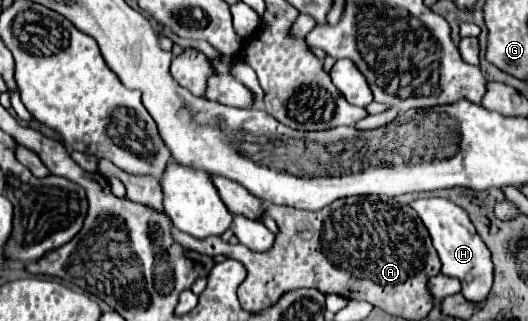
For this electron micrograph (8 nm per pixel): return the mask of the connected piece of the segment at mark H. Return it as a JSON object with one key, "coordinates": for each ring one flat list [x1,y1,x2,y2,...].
{"coordinates":[[417,198,411,202,411,208,417,212,417,216,431,234,433,246,443,262,441,272,445,276,455,276,461,280,463,284,461,294,465,296,465,300,481,304,487,298,493,284,493,262,489,250,485,248,475,226,471,224,467,212,445,198]]}

